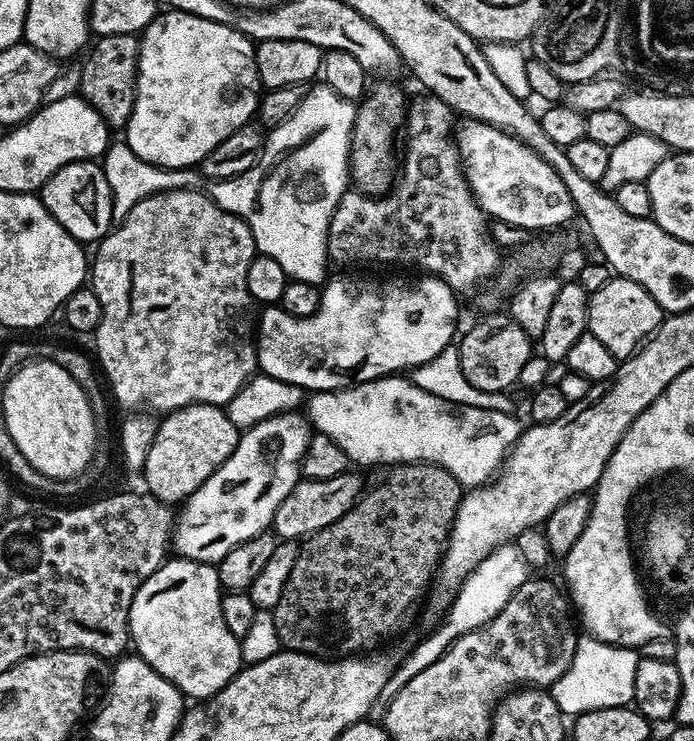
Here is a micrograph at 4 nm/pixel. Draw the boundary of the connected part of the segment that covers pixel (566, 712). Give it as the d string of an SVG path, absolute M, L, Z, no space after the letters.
M584 634L577 639L574 658L550 689L554 702L565 717L575 718L590 710L622 708L634 701L634 674L638 671L641 653L634 648L619 648Z

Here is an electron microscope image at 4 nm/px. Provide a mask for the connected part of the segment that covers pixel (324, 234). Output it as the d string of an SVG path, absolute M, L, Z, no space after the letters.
M323 82L309 87L302 106L290 114L278 127L267 133L262 151L255 162L244 171L211 185L212 201L219 208L234 214L248 224L259 255L274 258L282 270L293 280L310 282L317 286L325 283L330 265L329 237L332 215L340 205L340 199L350 188L348 150L352 146L352 127L356 121L357 105L342 98Z

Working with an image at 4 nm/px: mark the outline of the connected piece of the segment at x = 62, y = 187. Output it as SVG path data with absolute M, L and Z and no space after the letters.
M79 160L62 166L62 170L55 172L45 182L38 195L52 217L78 241L99 242L113 227L112 195L106 182L106 174L99 163Z

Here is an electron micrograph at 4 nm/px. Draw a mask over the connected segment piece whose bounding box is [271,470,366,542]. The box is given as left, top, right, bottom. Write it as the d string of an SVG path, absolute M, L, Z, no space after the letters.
M349 470L338 474L338 478L325 480L301 479L300 483L294 486L294 490L290 490L286 498L282 498L282 506L278 506L276 516L272 519L271 531L281 541L300 542L338 522L338 518L345 516L356 505L366 488L354 472Z

